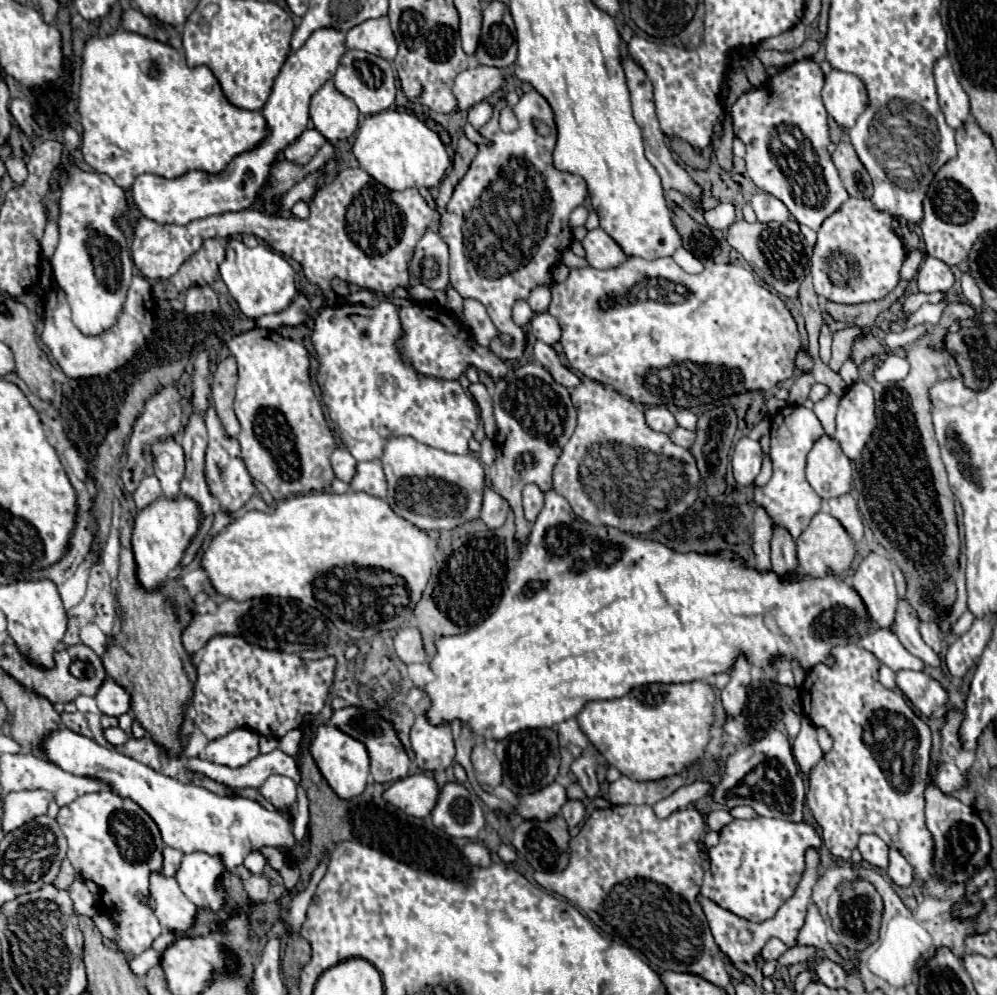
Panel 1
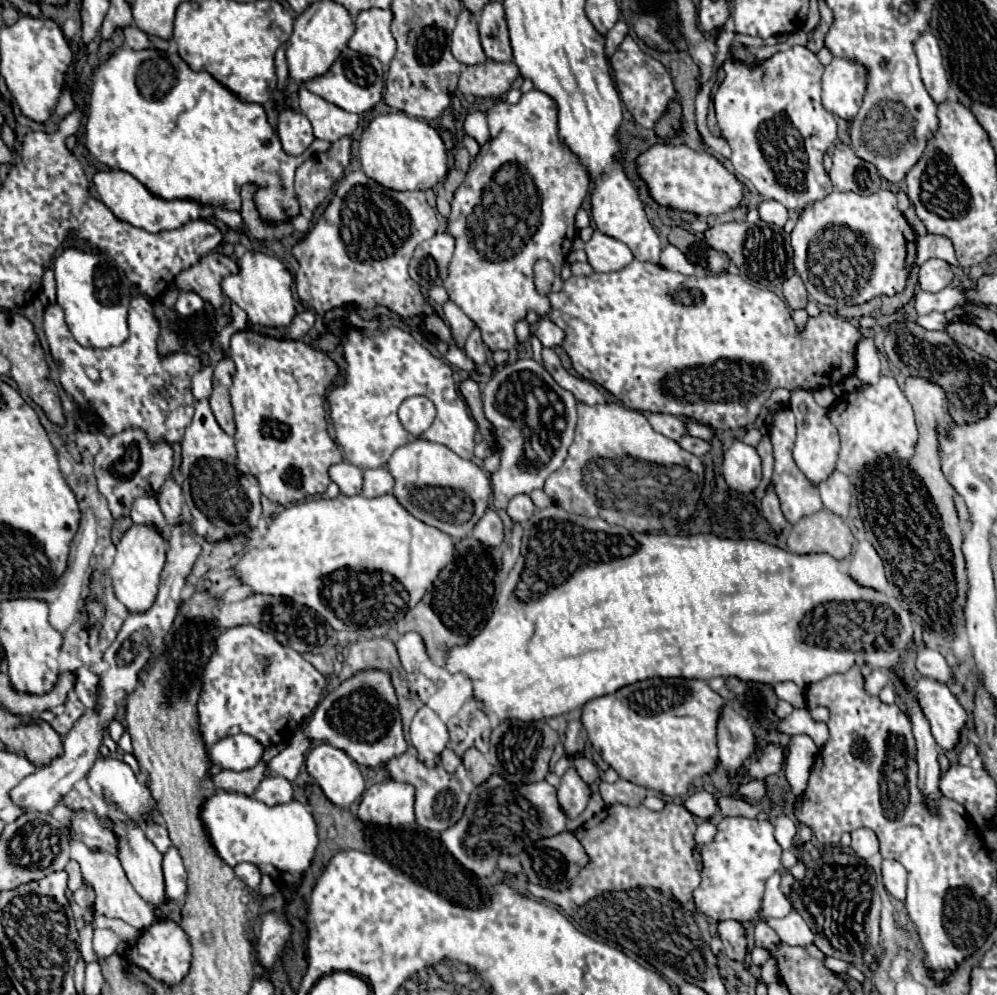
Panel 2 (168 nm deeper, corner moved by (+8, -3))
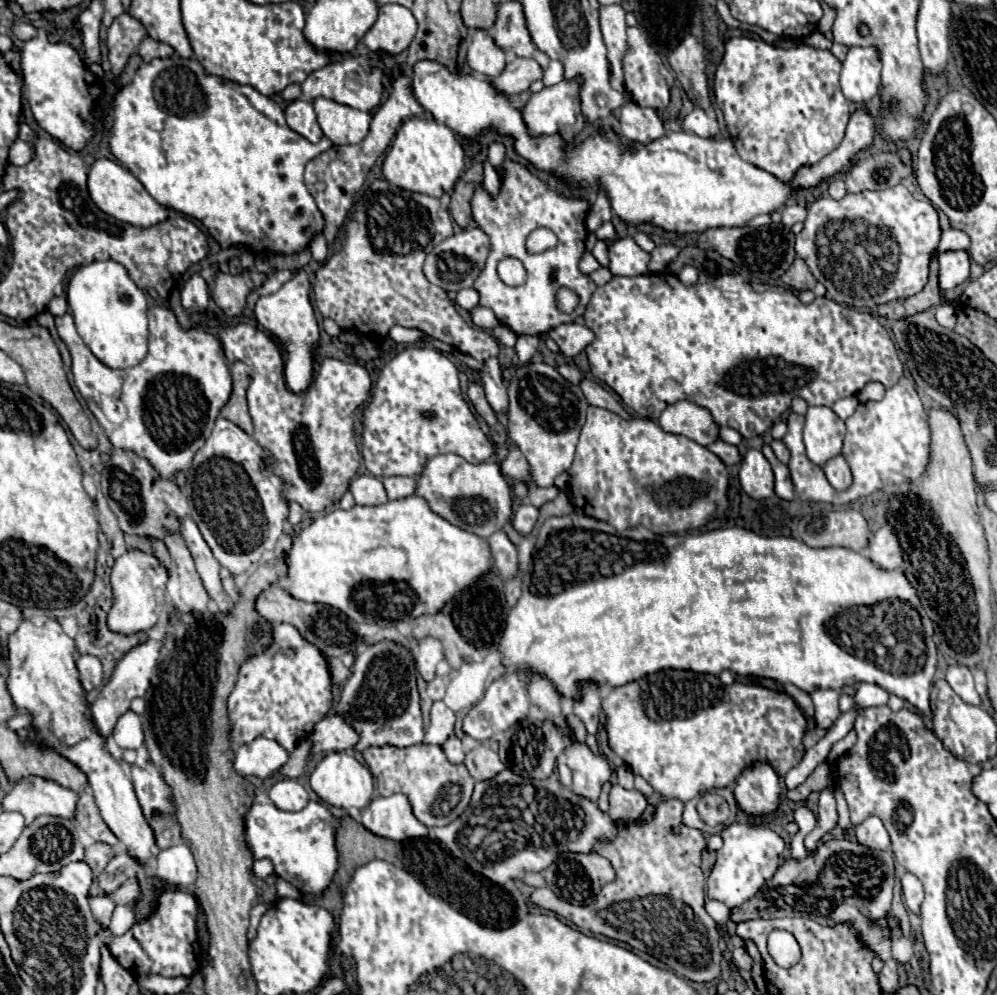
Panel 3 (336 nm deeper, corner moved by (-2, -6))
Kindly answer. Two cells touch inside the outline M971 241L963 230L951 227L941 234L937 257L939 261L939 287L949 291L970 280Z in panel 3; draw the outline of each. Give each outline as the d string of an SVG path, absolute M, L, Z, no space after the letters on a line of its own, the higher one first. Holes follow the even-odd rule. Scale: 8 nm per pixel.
M951 227L949 230L943 231L941 234L937 253L947 253L948 250L967 250L971 246L971 241L968 234L963 230Z
M948 250L937 253L939 261L939 287L949 291L970 280L971 258L967 250Z

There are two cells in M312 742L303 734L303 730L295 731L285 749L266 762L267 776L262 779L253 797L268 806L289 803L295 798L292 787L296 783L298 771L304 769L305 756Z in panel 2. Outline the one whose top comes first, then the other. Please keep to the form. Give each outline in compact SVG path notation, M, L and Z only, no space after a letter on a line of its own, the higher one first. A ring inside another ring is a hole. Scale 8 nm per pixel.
M302 729L295 731L294 736L285 744L285 749L266 762L267 775L278 775L296 783L296 775L300 769L303 771L305 756L311 746L311 740L305 737Z
M267 775L254 792L253 797L268 806L289 803L295 798L292 795L294 783L278 775Z

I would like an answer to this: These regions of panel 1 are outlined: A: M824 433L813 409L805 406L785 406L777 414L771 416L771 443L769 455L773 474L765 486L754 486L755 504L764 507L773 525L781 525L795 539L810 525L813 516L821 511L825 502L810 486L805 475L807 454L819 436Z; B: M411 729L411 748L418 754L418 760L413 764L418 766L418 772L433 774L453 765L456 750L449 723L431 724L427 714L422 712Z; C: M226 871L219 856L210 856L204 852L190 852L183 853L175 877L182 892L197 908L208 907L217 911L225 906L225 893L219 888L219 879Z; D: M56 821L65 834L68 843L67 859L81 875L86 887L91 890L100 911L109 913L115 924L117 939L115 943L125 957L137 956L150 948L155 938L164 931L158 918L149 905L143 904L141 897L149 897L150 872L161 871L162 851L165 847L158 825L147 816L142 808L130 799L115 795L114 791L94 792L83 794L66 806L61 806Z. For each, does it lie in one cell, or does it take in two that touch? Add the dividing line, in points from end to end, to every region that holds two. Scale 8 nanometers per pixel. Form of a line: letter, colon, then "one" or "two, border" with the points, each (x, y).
A: one
B: one
C: one
D: one

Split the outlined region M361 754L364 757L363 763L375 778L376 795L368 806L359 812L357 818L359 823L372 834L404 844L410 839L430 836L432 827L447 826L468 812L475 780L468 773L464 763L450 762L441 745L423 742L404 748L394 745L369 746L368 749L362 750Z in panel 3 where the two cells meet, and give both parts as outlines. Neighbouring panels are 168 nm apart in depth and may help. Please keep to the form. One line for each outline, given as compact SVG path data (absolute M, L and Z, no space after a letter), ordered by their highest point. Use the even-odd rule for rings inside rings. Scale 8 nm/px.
M423 742L404 748L394 745L369 746L361 754L363 763L375 778L376 794L405 794L414 816L430 830L432 827L447 826L468 812L475 780L464 763L450 762L441 745Z
M376 794L357 818L372 834L401 844L410 839L430 836L430 829L414 816L405 794Z

